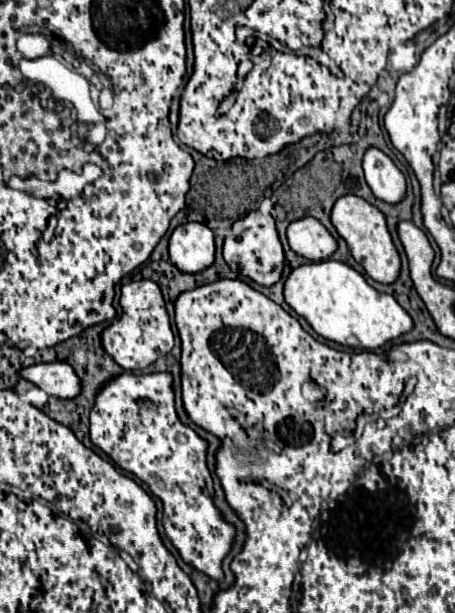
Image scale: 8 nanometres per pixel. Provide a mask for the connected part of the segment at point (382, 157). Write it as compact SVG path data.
M371 147L363 159L365 179L373 191L373 195L389 205L397 205L405 199L407 183L405 175L397 169L397 165L379 149Z

